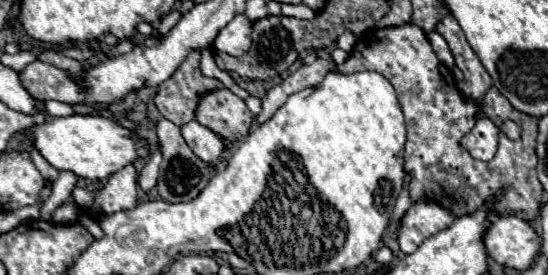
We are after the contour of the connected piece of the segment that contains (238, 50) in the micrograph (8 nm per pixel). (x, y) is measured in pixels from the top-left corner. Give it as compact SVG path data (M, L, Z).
M237 16L229 26L225 26L213 42L213 50L225 52L229 56L241 56L251 48L251 22L247 16Z

